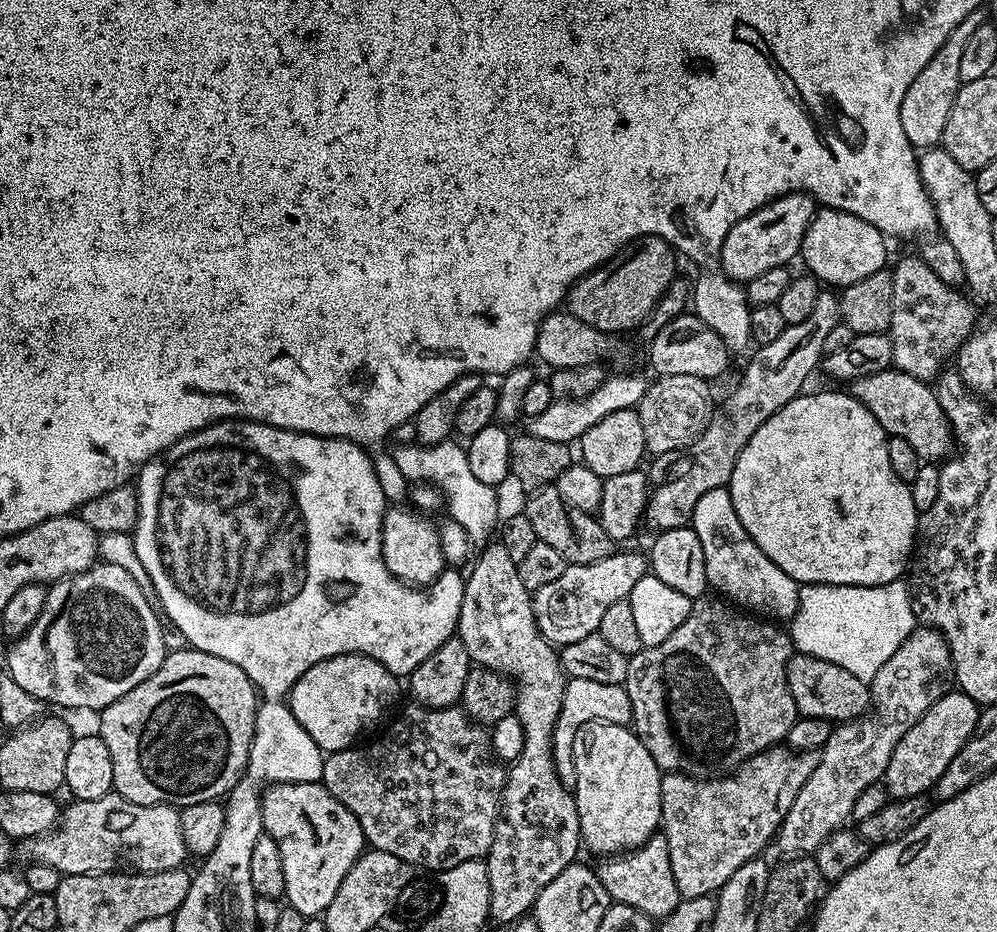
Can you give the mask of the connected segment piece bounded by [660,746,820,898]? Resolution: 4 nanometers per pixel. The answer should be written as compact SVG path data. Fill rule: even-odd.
M773 746L752 757L740 770L744 772L735 773L736 784L730 785L728 792L716 788L712 796L704 793L702 785L692 785L687 775L678 772L661 775L662 834L668 839L670 870L674 870L674 882L681 897L718 893L739 867L759 857L763 848L773 843L779 831L774 814L782 792L792 781L795 789L806 786L806 778L814 774L814 766L820 761L819 751L789 754L780 750Z

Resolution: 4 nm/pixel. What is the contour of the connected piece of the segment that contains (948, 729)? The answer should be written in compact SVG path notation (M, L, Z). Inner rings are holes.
M959 690L945 691L938 697L930 710L926 710L926 714L922 714L922 718L918 718L918 722L914 722L914 726L900 736L900 741L890 754L882 781L889 797L892 800L905 800L911 796L924 796L927 790L931 790L938 778L942 778L942 770L946 770L946 766L958 758L968 740L976 735L981 711L981 705Z

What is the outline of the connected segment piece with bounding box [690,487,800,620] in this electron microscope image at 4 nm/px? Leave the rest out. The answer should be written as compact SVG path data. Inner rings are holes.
M723 487L702 494L694 508L690 521L698 534L706 559L706 574L709 585L722 592L729 601L743 609L774 620L790 620L797 610L800 586L785 571L771 562L757 544L749 539L745 528L738 521L733 499Z

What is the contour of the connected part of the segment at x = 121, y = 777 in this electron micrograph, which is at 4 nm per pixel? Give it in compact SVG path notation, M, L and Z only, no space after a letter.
M185 646L169 651L158 670L134 690L122 694L99 713L98 734L110 750L114 766L115 795L135 804L170 804L185 808L194 802L220 800L228 794L248 766L248 755L256 733L258 693L252 680L234 662Z

